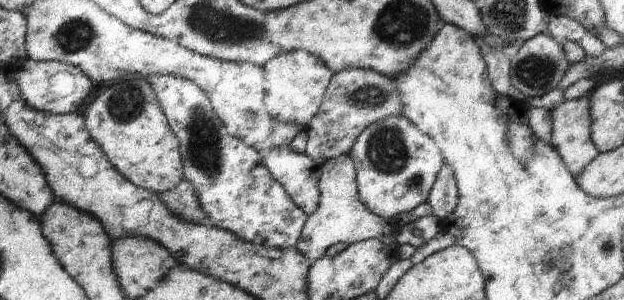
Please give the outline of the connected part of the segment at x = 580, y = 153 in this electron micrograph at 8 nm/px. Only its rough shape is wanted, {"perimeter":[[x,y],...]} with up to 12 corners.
{"perimeter":[[588,99],[550,111],[551,141],[571,177],[598,153]]}

